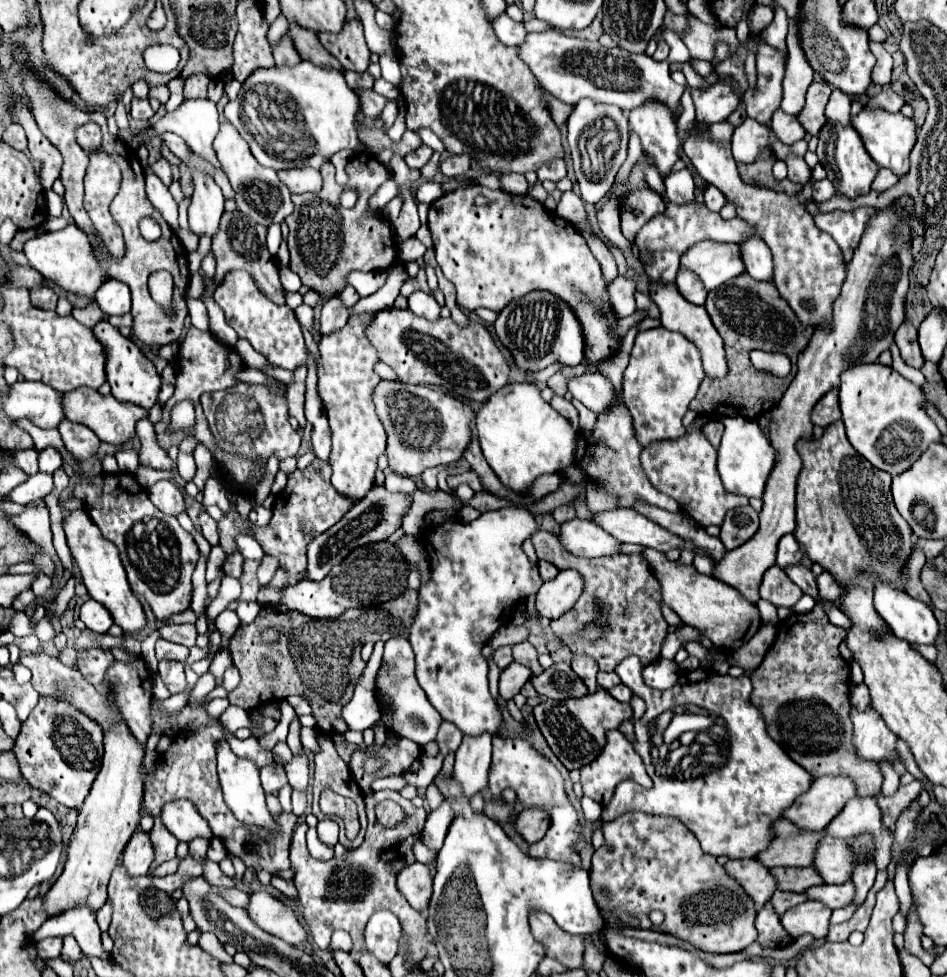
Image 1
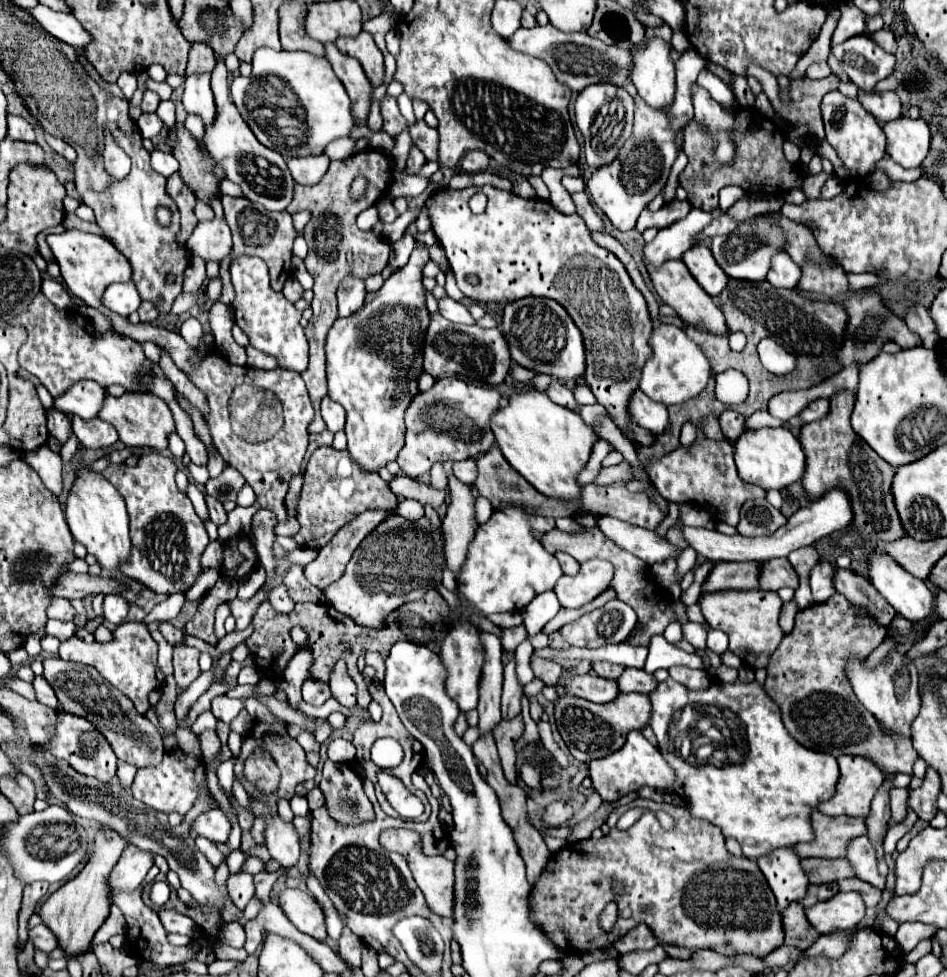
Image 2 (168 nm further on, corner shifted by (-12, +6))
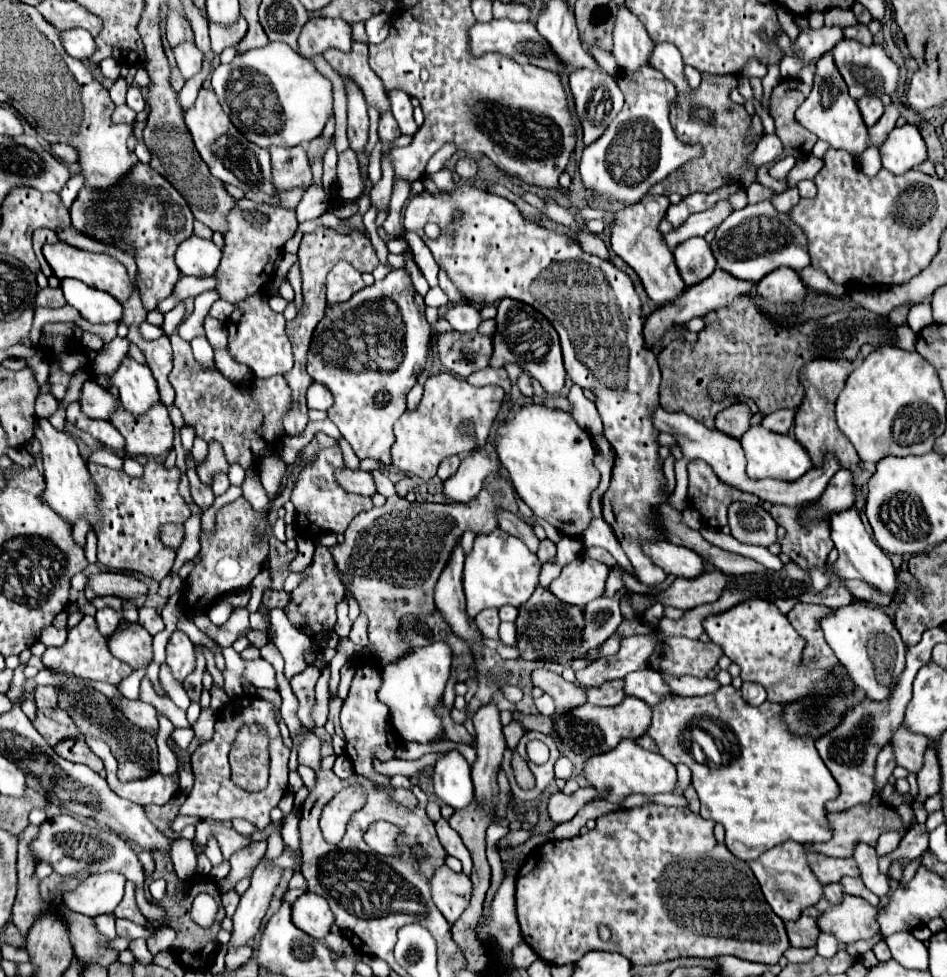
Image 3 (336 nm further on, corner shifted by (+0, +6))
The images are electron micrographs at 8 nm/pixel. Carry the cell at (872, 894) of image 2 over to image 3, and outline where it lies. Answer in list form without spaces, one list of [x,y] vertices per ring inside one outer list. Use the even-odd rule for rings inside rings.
[[[846,876],[846,878],[842,878],[842,886],[844,886],[844,892],[850,894],[850,896],[860,896],[860,898],[868,900],[868,902],[874,904],[874,906],[880,904],[880,898],[878,898],[876,894],[872,894],[872,892],[864,886],[862,878],[848,878],[848,876]]]

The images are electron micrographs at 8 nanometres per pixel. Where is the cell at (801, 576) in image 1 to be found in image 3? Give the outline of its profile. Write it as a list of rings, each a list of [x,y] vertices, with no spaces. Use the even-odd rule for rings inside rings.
[[[848,580],[848,588],[850,588],[852,596],[858,600],[868,600],[868,602],[874,600],[876,604],[884,604],[884,606],[888,606],[894,600],[892,594],[882,596],[882,592],[878,592],[876,586],[870,586],[870,584],[860,582],[860,580]]]

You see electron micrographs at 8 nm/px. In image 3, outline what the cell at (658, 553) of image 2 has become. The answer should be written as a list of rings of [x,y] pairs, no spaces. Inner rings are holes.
[[[658,542],[658,544],[644,544],[644,552],[652,558],[652,562],[660,564],[668,574],[676,578],[698,578],[704,574],[704,560],[692,552],[690,548],[676,546],[672,542]]]

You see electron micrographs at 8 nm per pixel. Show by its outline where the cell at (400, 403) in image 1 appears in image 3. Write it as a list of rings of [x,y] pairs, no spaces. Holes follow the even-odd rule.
[[[454,374],[430,376],[424,384],[424,396],[418,410],[404,412],[394,424],[396,442],[392,446],[392,464],[422,480],[434,478],[444,458],[452,454],[466,456],[472,450],[484,448],[502,400],[504,390],[498,386],[476,388]]]

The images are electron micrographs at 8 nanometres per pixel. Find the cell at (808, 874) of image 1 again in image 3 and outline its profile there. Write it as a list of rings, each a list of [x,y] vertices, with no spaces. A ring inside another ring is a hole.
[[[810,852],[808,864],[812,866],[812,872],[816,874],[816,878],[822,884],[840,882],[840,878],[844,878],[844,876],[858,876],[860,874],[854,858],[848,858],[848,860],[846,858],[830,858],[824,854]]]

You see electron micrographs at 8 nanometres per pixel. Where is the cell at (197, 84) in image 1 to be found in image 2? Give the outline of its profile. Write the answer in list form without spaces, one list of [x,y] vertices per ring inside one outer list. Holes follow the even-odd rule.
[[[192,44],[190,56],[188,56],[188,68],[186,68],[186,76],[190,74],[210,74],[216,66],[216,58],[214,52],[204,46],[204,44]]]

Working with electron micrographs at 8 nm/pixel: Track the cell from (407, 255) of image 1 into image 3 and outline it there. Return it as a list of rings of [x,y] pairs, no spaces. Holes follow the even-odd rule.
[[[404,268],[392,270],[382,282],[374,282],[364,290],[356,292],[348,302],[328,306],[324,318],[318,322],[312,344],[308,350],[308,374],[324,382],[334,394],[334,406],[328,418],[338,426],[344,440],[352,446],[354,454],[362,458],[376,458],[382,464],[390,464],[390,448],[394,444],[394,422],[406,410],[406,394],[416,384],[420,372],[426,366],[426,356],[432,340],[430,326],[424,318],[424,298],[416,294],[408,272]]]

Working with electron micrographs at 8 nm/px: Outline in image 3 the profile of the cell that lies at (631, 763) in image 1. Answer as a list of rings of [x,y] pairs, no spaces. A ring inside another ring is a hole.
[[[622,740],[614,750],[606,752],[606,754],[592,756],[586,762],[584,774],[586,774],[586,780],[596,790],[600,790],[604,800],[614,802],[614,804],[620,804],[630,794],[654,796],[654,794],[662,794],[662,792],[672,792],[678,784],[674,764],[668,762],[660,754],[654,754],[654,752],[640,748],[634,740]]]

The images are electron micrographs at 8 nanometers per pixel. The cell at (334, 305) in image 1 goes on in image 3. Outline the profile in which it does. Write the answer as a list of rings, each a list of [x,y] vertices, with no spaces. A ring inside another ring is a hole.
[[[338,262],[328,274],[328,304],[340,304],[348,300],[352,294],[362,290],[366,284],[358,270],[354,270],[348,262]]]

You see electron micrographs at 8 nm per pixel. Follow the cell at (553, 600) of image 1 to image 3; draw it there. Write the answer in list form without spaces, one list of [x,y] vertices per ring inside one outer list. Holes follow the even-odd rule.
[[[588,556],[576,558],[562,568],[562,574],[550,584],[552,594],[562,602],[586,606],[586,602],[604,596],[606,578],[610,568],[604,562],[592,560]]]

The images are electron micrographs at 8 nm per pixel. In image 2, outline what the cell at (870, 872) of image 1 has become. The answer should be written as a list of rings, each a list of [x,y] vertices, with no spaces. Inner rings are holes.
[[[886,776],[886,782],[882,784],[882,788],[876,792],[874,800],[872,800],[872,808],[870,808],[870,814],[866,816],[866,828],[868,828],[868,838],[876,850],[876,858],[882,860],[884,858],[884,838],[886,838],[886,832],[890,828],[890,810],[888,810],[888,778],[892,776]]]

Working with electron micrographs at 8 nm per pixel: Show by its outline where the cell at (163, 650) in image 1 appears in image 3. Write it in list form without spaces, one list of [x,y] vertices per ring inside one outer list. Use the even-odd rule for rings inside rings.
[[[142,606],[138,608],[138,622],[152,634],[156,636],[158,632],[164,630],[164,622],[162,622],[162,616],[154,610],[154,608],[148,608],[148,606]]]

